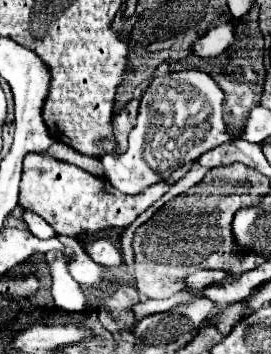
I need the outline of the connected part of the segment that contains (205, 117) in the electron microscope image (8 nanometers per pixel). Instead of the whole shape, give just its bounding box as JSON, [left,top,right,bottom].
[102,70,236,194]

